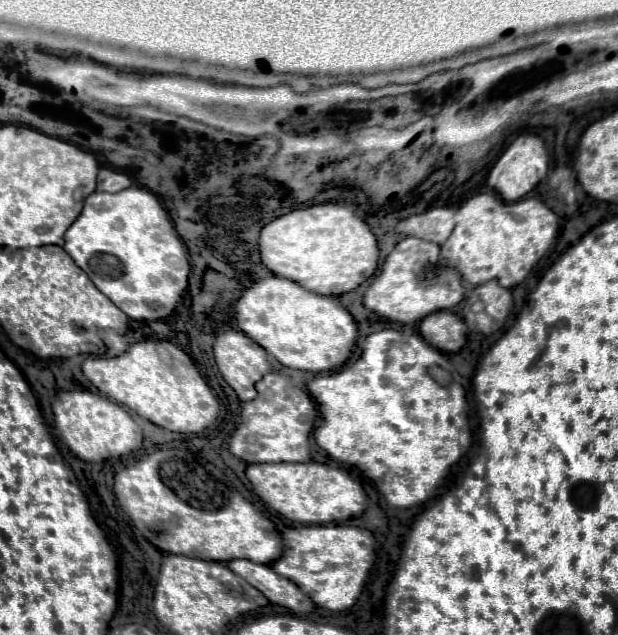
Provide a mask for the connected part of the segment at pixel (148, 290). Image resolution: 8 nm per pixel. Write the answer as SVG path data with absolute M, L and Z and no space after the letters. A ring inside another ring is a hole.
M128 187L118 193L94 191L84 201L84 209L64 235L64 251L76 261L76 265L92 279L92 283L130 319L154 321L168 317L184 289L188 287L190 263L184 241L178 237L170 215L162 209L158 197L144 187Z

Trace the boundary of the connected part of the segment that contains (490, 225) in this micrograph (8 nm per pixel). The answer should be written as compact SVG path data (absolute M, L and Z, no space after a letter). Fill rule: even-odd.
M480 193L470 197L458 211L456 211L456 227L448 241L440 247L442 265L450 265L454 271L462 275L468 285L482 285L486 281L500 281L502 287L514 287L526 279L532 267L540 261L544 253L548 253L559 234L559 219L552 209L548 209L540 199L528 197L514 203L502 201L498 195Z

